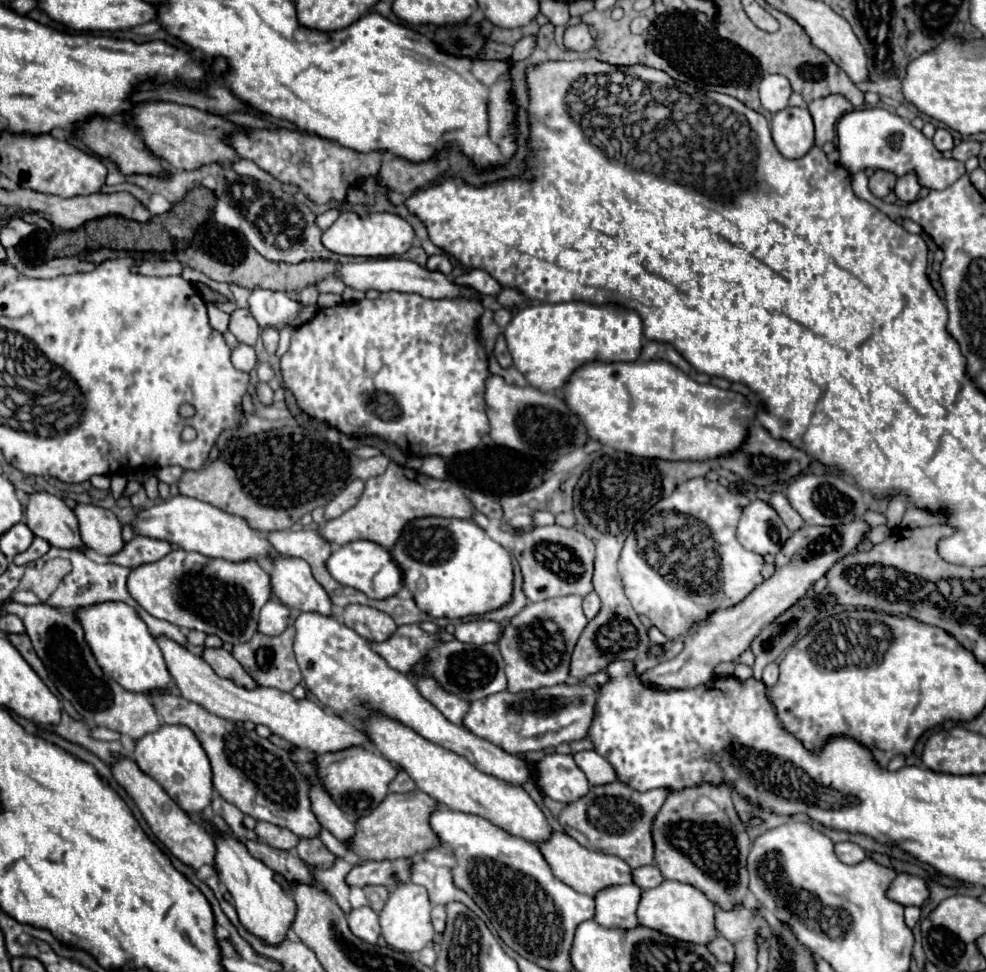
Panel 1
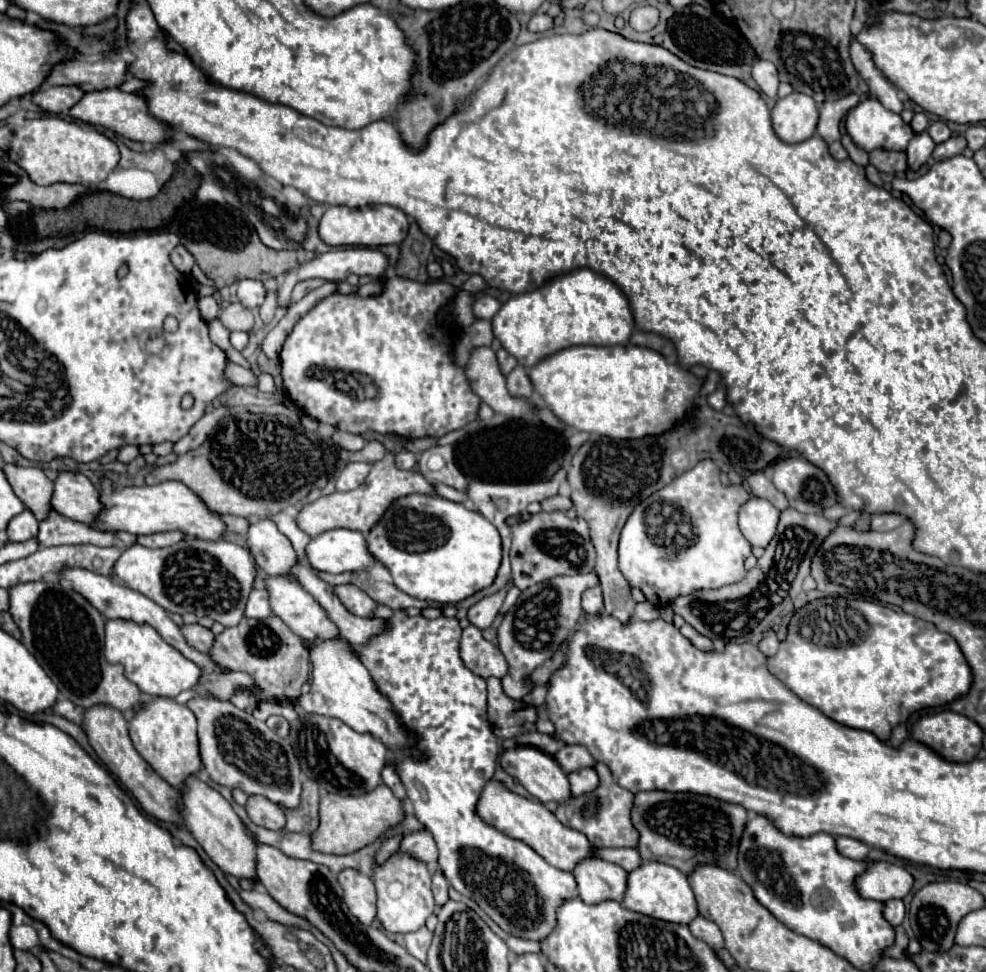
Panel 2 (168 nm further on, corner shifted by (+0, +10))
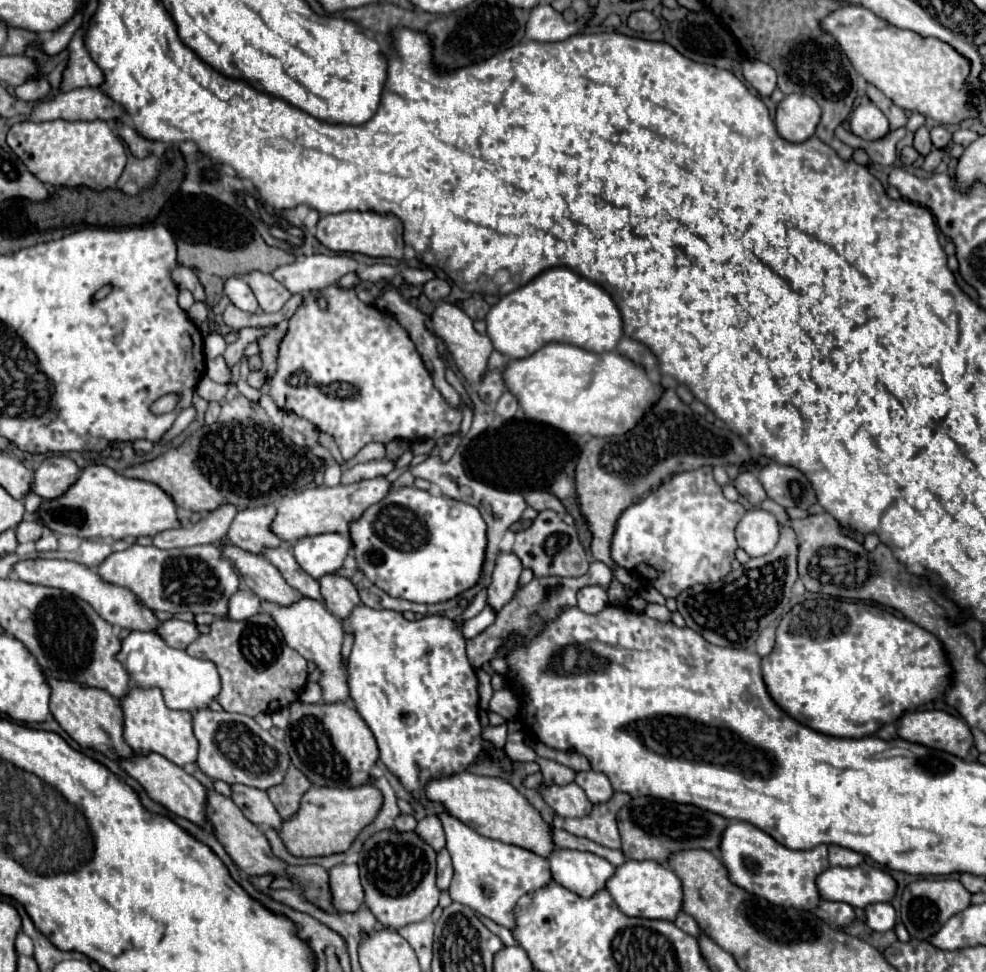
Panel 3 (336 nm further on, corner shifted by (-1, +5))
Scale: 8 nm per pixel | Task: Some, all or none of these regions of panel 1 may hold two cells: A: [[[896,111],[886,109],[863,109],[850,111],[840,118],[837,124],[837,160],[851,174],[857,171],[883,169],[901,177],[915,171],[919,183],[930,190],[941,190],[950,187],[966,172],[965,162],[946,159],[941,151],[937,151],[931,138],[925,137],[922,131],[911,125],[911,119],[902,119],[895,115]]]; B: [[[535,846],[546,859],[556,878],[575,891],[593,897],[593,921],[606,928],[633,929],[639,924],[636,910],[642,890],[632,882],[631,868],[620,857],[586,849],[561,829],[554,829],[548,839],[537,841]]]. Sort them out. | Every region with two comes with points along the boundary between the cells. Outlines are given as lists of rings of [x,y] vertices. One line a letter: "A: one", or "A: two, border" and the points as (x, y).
A: one
B: two, border (631, 882), (605, 886), (592, 896)

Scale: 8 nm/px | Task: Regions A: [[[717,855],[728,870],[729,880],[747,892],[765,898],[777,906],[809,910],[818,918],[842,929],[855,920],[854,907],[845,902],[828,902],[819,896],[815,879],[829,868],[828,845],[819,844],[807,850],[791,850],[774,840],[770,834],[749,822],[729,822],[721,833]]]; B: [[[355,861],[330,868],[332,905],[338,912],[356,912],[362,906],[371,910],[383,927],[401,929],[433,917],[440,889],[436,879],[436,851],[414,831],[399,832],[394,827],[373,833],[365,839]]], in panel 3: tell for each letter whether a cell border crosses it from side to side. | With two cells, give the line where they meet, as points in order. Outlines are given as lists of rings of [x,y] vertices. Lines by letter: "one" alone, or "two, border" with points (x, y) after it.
A: one
B: two, border (355, 861), (364, 895), (364, 905)

